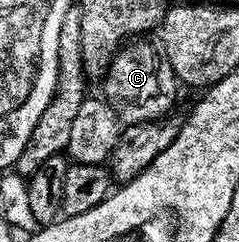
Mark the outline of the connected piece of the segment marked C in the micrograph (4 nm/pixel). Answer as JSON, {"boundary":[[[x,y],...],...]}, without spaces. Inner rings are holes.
{"boundary":[[[137,40],[118,50],[103,79],[105,102],[115,112],[118,122],[130,126],[137,126],[141,122],[155,122],[166,117],[172,111],[169,109],[172,108],[179,89],[175,72],[165,55],[154,43],[152,46],[145,41],[149,40]]]}

